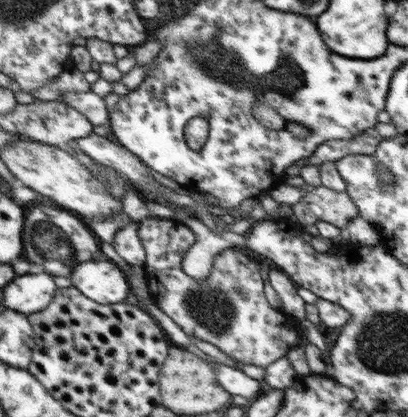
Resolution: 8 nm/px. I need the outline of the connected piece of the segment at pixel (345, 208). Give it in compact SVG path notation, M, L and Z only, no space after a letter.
M323 184L310 187L304 197L299 197L292 210L303 228L324 220L343 231L359 214L346 191L337 192Z

